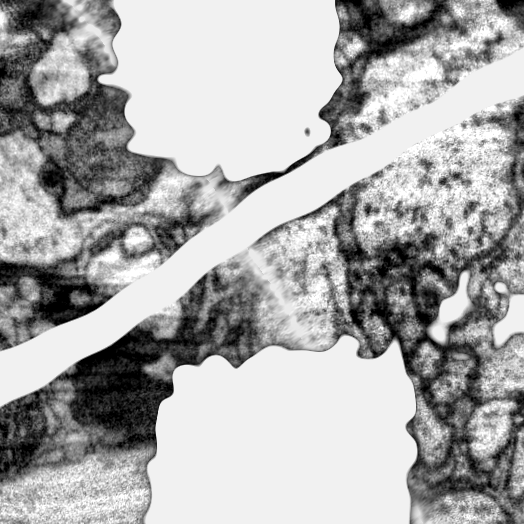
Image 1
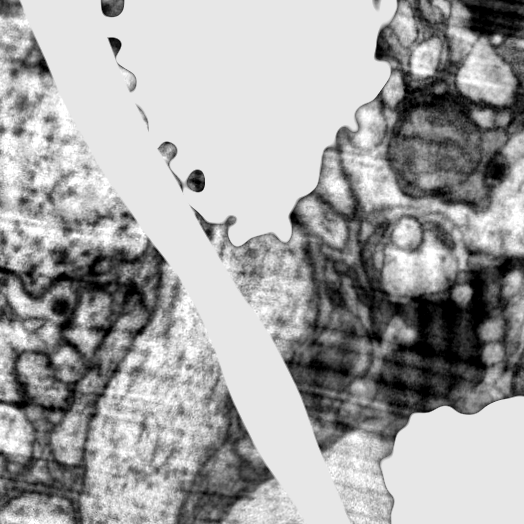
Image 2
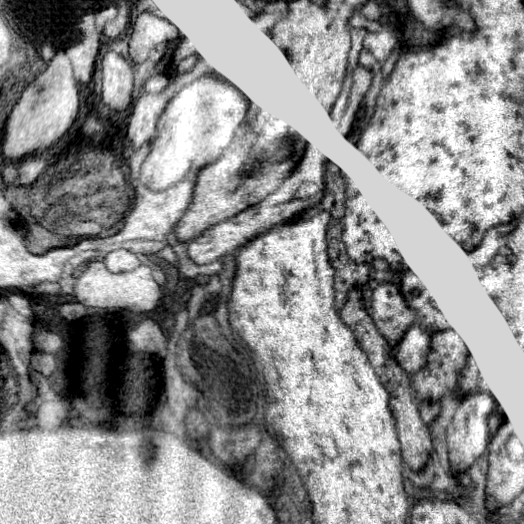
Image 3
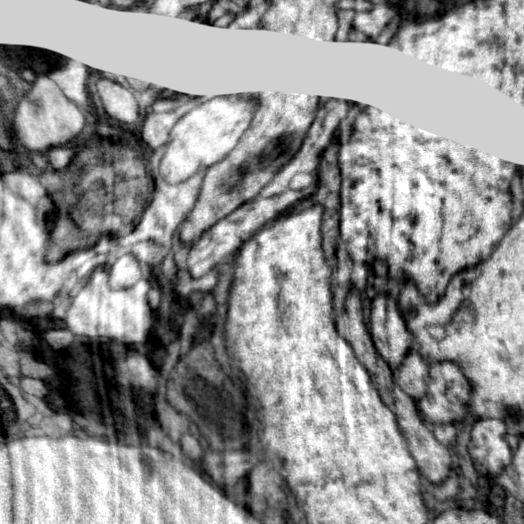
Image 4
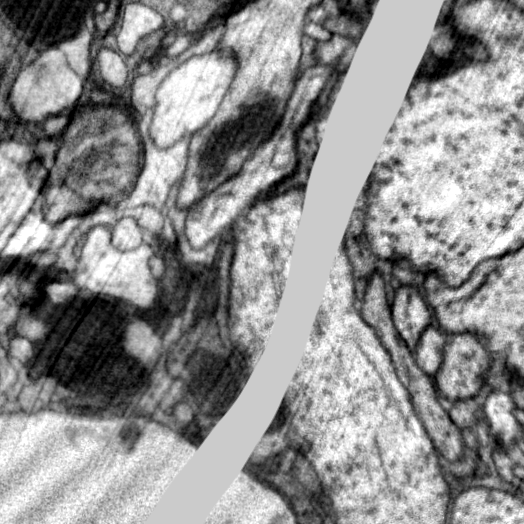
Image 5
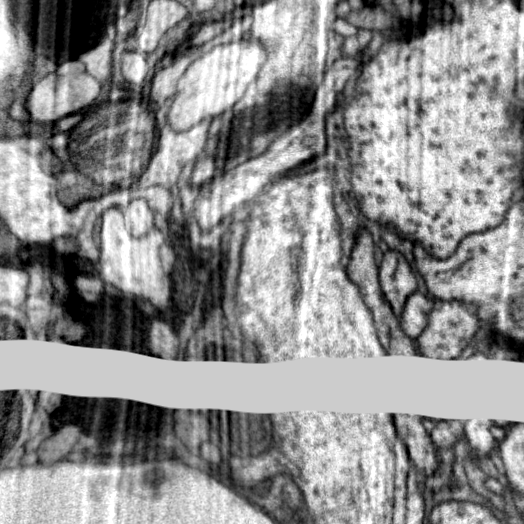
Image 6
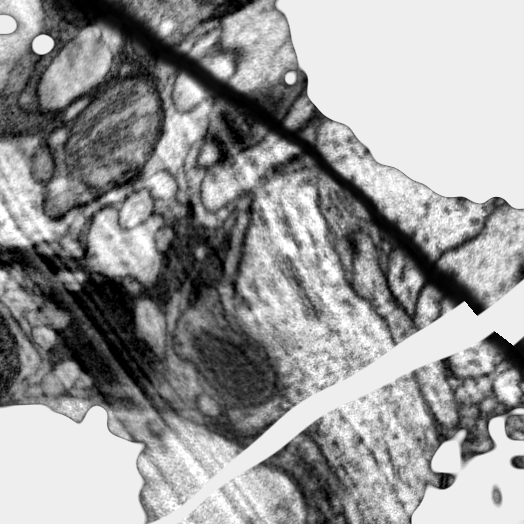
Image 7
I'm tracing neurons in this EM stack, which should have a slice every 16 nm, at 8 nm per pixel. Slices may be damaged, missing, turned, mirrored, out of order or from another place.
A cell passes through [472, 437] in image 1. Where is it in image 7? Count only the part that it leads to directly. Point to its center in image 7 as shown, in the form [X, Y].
[507, 386]

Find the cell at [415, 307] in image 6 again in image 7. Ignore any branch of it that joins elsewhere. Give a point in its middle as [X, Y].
[428, 303]

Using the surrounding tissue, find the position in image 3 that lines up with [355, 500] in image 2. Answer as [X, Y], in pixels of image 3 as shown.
[181, 519]

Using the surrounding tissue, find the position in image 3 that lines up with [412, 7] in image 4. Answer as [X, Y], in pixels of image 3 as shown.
[410, 34]

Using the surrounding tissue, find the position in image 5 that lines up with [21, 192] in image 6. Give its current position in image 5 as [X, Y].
[4, 208]

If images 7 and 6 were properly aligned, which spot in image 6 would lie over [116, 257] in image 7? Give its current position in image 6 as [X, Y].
[128, 269]

